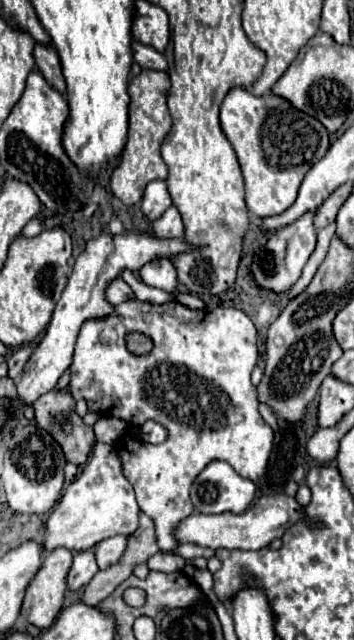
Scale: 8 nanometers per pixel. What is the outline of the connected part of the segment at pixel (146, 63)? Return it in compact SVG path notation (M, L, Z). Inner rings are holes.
M133 39L131 49L133 49L133 59L135 59L143 69L163 69L163 71L167 71L167 61L165 61L165 57L163 57L159 51L155 51L151 45L145 45L145 43Z

